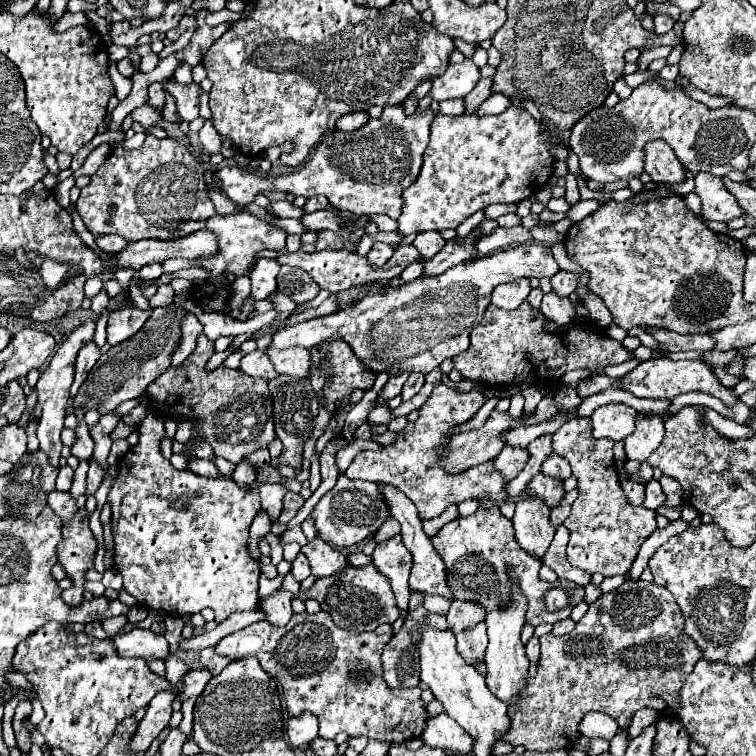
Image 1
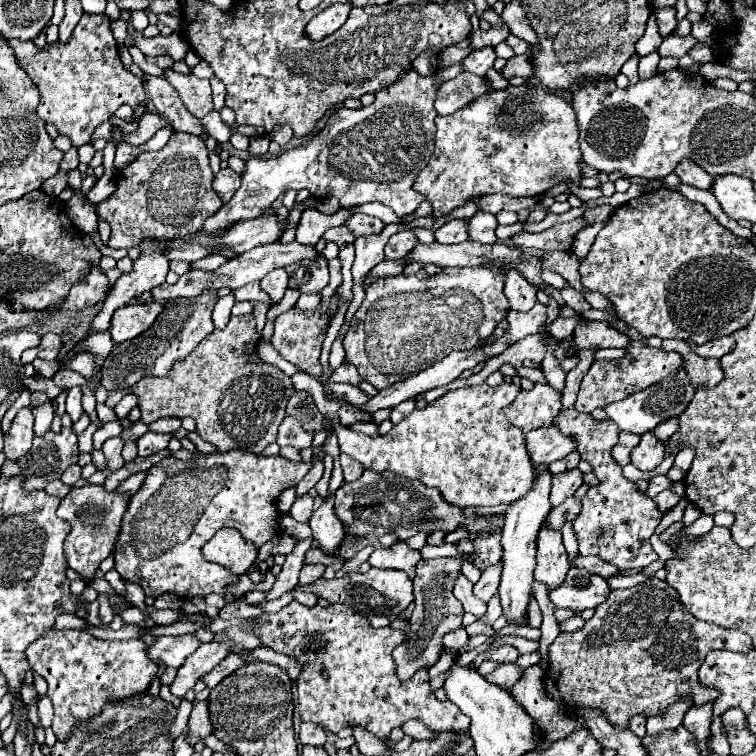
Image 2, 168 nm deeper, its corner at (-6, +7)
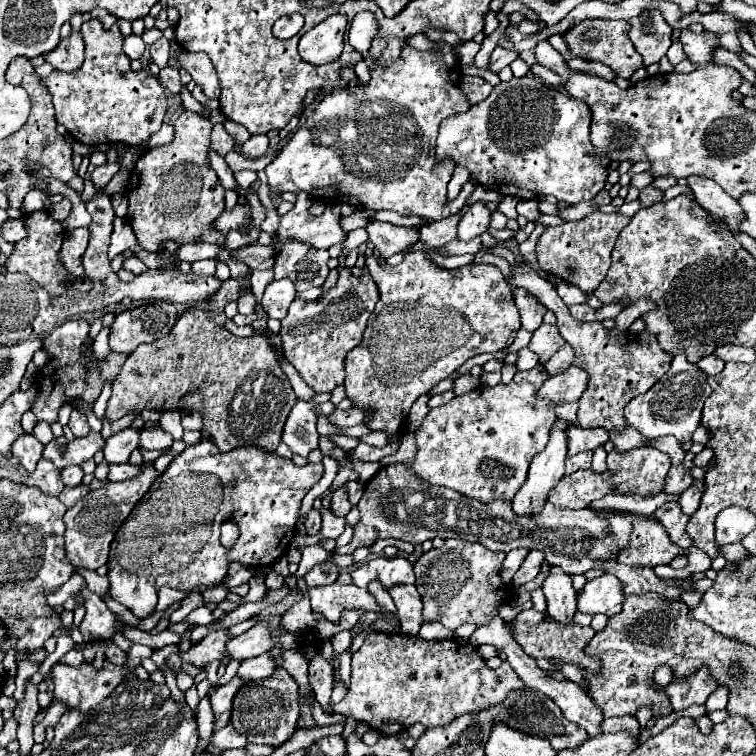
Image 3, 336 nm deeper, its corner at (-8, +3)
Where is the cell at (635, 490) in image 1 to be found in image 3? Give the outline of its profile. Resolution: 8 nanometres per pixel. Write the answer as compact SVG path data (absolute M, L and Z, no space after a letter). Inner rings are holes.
M686 454L684 462L680 466L672 466L668 476L666 476L666 484L664 484L664 494L682 494L690 484L692 484L692 476L688 474L688 470L692 468L692 458L694 454Z

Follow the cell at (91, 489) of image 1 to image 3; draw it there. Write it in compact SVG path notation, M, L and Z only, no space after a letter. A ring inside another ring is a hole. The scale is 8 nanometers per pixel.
M124 428L122 432L110 436L104 446L104 458L108 464L124 464L128 462L134 448L138 448L138 430L136 428Z

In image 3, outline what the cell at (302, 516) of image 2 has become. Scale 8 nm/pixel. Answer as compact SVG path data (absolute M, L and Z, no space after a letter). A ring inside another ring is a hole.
M312 508L312 510L306 514L306 518L304 518L304 528L306 528L306 534L310 534L310 536L318 534L318 530L320 530L320 512L318 512L316 508Z

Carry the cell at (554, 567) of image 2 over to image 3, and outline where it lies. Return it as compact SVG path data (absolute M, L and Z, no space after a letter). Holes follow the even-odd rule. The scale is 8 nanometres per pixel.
M550 566L542 590L548 600L548 616L556 622L572 622L576 612L576 590L572 588L572 576L558 566Z

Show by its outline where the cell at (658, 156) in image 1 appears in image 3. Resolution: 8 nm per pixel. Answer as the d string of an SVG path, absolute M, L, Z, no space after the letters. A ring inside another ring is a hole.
M688 176L688 186L692 188L696 202L706 208L712 216L720 218L730 232L738 230L738 220L742 218L742 208L732 196L728 196L716 182L704 176Z

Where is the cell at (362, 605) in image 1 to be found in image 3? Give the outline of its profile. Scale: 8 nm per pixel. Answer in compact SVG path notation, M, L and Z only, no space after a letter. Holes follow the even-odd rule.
M394 584L388 588L396 604L396 612L402 624L402 632L408 636L416 636L422 620L422 600L414 584Z

